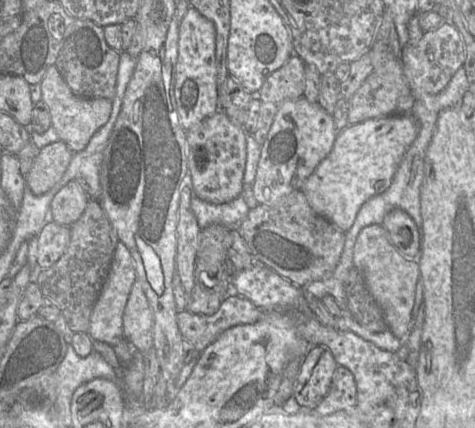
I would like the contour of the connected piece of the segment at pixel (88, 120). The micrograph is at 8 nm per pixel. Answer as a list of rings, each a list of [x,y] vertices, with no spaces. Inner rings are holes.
[[[54,64],[47,68],[40,86],[41,99],[48,106],[51,125],[60,140],[66,143],[74,153],[82,151],[95,132],[107,123],[112,111],[113,100],[85,99],[75,96]]]

